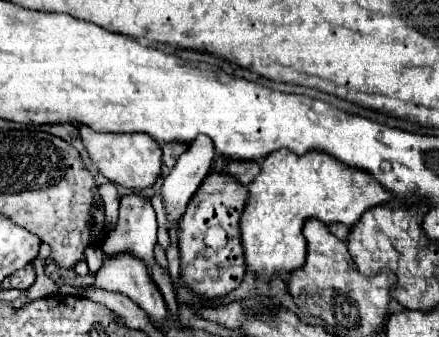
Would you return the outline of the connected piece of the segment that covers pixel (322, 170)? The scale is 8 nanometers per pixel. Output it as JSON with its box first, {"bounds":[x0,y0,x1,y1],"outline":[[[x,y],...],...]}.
{"bounds":[239,150,393,302],"outline":[[[275,150],[269,156],[261,160],[261,172],[259,176],[249,184],[249,198],[245,202],[245,208],[239,218],[239,230],[241,230],[241,244],[243,244],[243,256],[245,266],[255,274],[255,290],[257,300],[265,302],[269,298],[269,284],[283,272],[289,274],[291,270],[299,270],[305,264],[305,236],[303,236],[303,224],[309,218],[317,218],[323,224],[345,224],[353,226],[359,222],[363,212],[367,212],[373,206],[389,202],[393,196],[381,188],[381,184],[371,178],[367,172],[349,168],[329,154],[323,152],[307,152],[303,156],[297,156],[289,150]]]}

